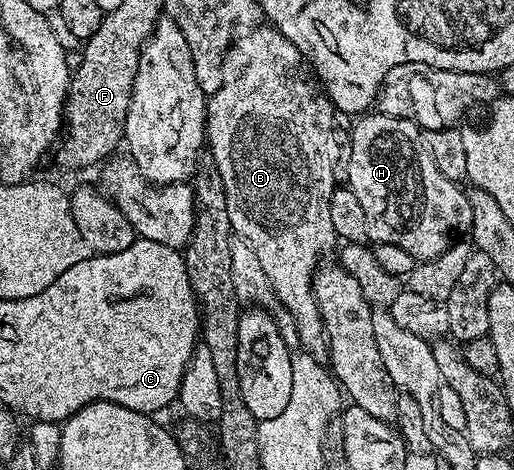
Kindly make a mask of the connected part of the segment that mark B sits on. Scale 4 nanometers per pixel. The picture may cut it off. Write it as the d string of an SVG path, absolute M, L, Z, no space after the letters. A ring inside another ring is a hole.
M271 24L263 25L258 27L257 30L250 31L249 34L242 35L243 33L241 33L226 52L222 64L222 84L218 88L218 92L211 94L206 102L206 146L209 151L212 149L210 157L213 164L218 168L218 176L222 176L222 184L226 188L226 212L230 216L233 235L239 241L248 242L250 248L254 248L258 261L261 262L262 268L266 271L266 280L270 280L270 284L274 288L276 299L280 301L281 306L288 309L290 316L294 316L294 324L298 324L301 347L320 360L325 357L326 343L324 341L322 316L312 291L312 278L321 265L322 259L320 257L332 245L335 247L338 242L334 232L334 223L330 221L330 196L332 191L337 189L338 183L334 172L330 168L329 154L326 149L330 132L334 129L334 122L332 122L334 107L328 95L324 93L324 88L320 85L320 79L317 78L308 61L302 56L302 52L298 52L298 48L294 48L294 44L290 44L290 40L286 40L286 36L282 36L282 32L277 30L275 26Z

